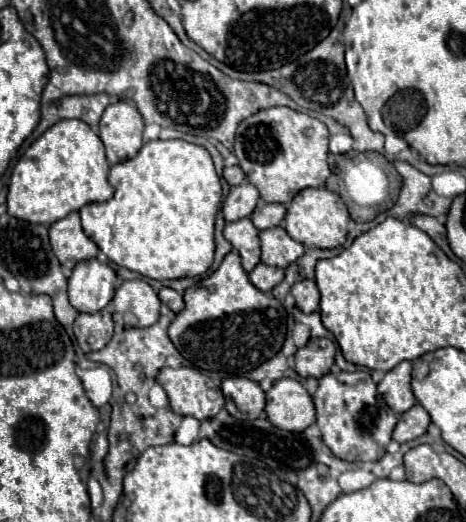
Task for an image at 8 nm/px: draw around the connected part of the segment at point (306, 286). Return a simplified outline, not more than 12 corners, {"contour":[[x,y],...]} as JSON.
{"contour":[[315,281],[295,283],[291,295],[303,313],[319,309],[319,289]]}

